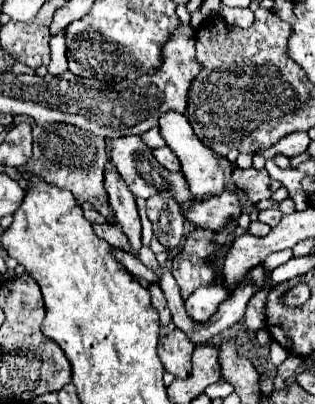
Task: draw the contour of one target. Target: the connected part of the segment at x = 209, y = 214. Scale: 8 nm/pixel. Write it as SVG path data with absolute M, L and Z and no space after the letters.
M222 192L206 202L194 202L184 210L184 218L198 228L208 228L218 232L230 216L240 216L240 202L236 192Z

